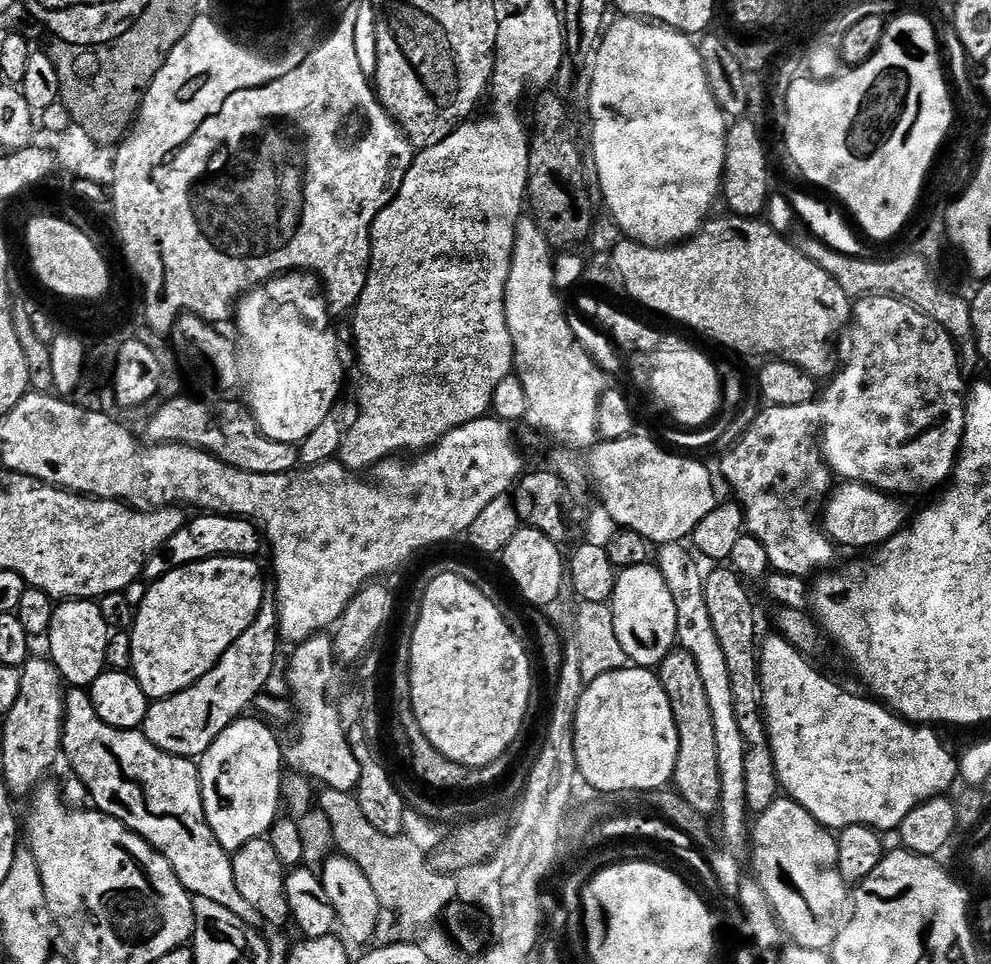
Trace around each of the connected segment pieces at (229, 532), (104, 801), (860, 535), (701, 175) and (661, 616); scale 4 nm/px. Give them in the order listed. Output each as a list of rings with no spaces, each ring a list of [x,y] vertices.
[[[223,514],[196,515],[200,516],[194,517],[193,520],[191,517],[154,555],[148,557],[143,574],[145,581],[159,580],[175,568],[182,568],[185,564],[196,564],[199,560],[209,560],[215,556],[252,558],[257,555],[255,552],[260,548],[260,540],[262,544],[262,532],[251,519]]]
[[[69,687],[63,693],[64,700],[64,716],[63,716],[63,732],[61,734],[62,756],[68,759],[68,764],[73,768],[71,770],[74,776],[81,780],[88,791],[88,799],[94,805],[95,811],[105,812],[110,818],[114,818],[118,822],[122,822],[134,834],[138,834],[146,841],[151,848],[158,850],[166,858],[166,862],[170,862],[170,866],[174,870],[174,874],[178,874],[178,882],[182,882],[182,886],[193,897],[201,896],[202,898],[210,898],[213,902],[218,902],[224,906],[226,910],[236,914],[238,918],[249,926],[260,926],[264,924],[262,914],[258,914],[258,910],[254,910],[254,906],[250,906],[250,902],[246,902],[246,898],[242,898],[242,894],[238,894],[238,886],[234,882],[234,870],[232,869],[232,857],[228,851],[218,842],[218,838],[214,838],[214,830],[210,830],[210,826],[206,822],[206,814],[202,806],[202,790],[200,789],[200,769],[195,759],[187,756],[175,756],[169,752],[164,752],[158,746],[154,746],[149,742],[143,734],[143,731],[133,730],[130,728],[115,728],[114,726],[106,726],[106,722],[102,722],[102,718],[98,718],[98,714],[92,705],[91,695],[83,688]]]
[[[840,482],[827,497],[828,513],[824,520],[822,516],[822,524],[837,545],[872,550],[884,544],[891,536],[897,536],[909,523],[910,515],[904,509],[904,504],[903,499],[887,492],[879,492],[877,488],[869,488],[867,484]]]
[[[643,18],[619,19],[616,21],[613,19],[607,25],[598,44],[600,49],[596,52],[596,65],[592,68],[592,85],[588,88],[588,112],[586,112],[587,119],[591,120],[593,124],[590,160],[591,163],[592,160],[596,163],[596,180],[600,183],[604,204],[608,207],[613,222],[624,231],[623,235],[629,240],[638,241],[640,244],[649,244],[652,248],[676,246],[699,232],[704,221],[709,219],[711,212],[708,211],[711,210],[712,203],[715,202],[716,198],[718,200],[721,195],[724,183],[727,134],[730,124],[710,90],[710,82],[706,78],[706,70],[702,66],[700,49],[694,43],[691,35],[677,32],[674,28],[665,28],[662,24],[649,22]]]
[[[655,563],[630,566],[617,575],[614,594],[610,601],[610,615],[614,618],[614,634],[618,634],[622,650],[626,650],[629,661],[637,668],[659,669],[660,663],[672,653],[673,648],[677,647],[678,613],[674,606],[673,595],[666,586],[666,579]]]

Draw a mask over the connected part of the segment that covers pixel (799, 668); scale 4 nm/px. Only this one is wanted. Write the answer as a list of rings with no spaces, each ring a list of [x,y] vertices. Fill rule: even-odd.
[[[778,634],[758,648],[760,702],[768,727],[781,789],[800,803],[823,828],[870,826],[881,833],[900,823],[922,802],[945,795],[956,780],[956,760],[932,726],[913,724],[867,695],[855,696],[812,665],[813,661]]]

